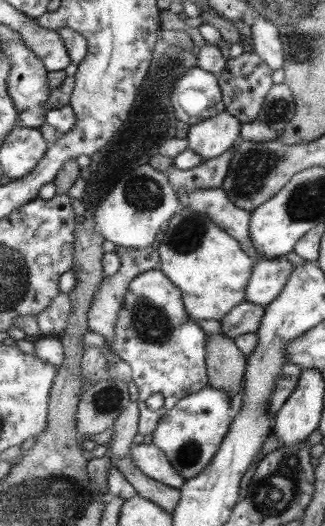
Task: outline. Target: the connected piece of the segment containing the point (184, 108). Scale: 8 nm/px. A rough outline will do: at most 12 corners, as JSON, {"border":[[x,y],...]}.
{"border":[[195,65],[170,94],[188,126],[225,111],[218,77]]}

